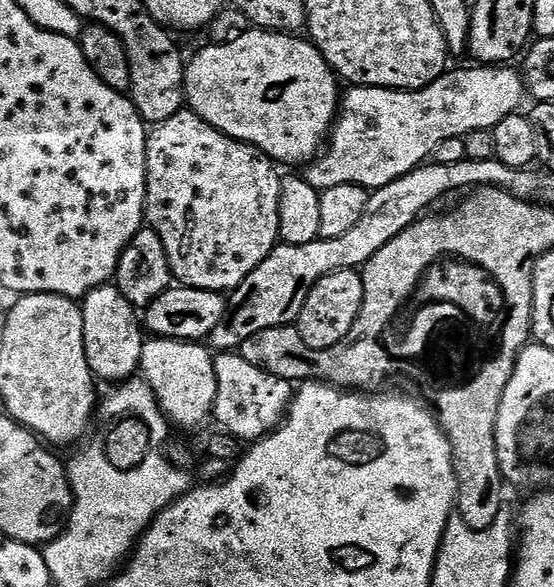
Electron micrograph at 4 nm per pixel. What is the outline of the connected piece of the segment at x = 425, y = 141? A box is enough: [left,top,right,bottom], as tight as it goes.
[305,66,525,190]

